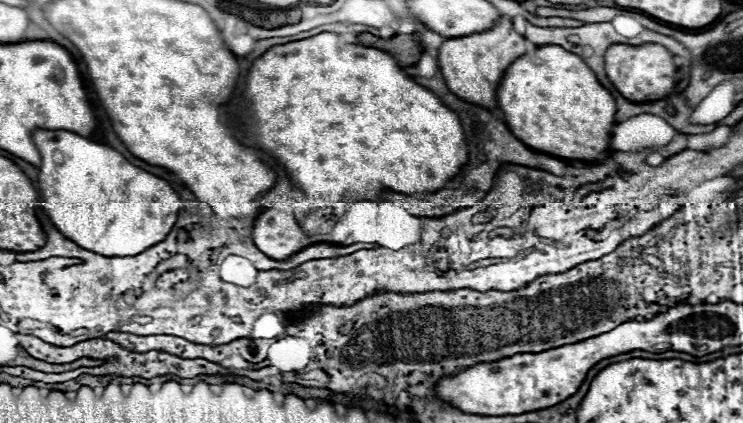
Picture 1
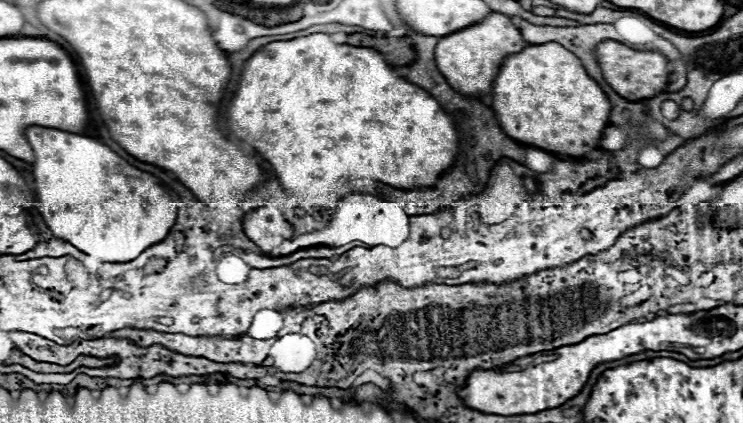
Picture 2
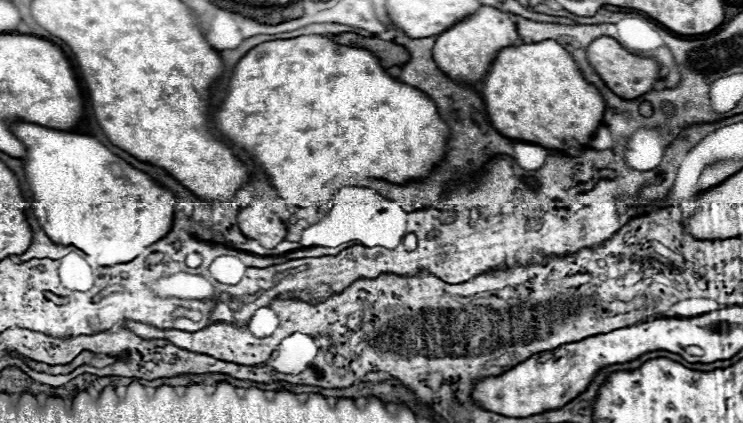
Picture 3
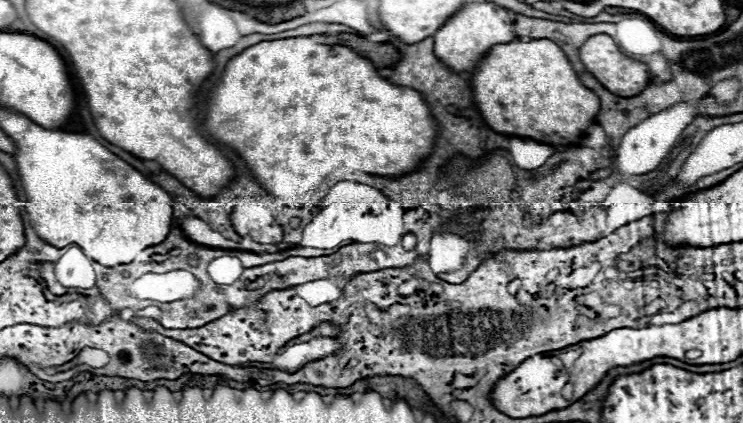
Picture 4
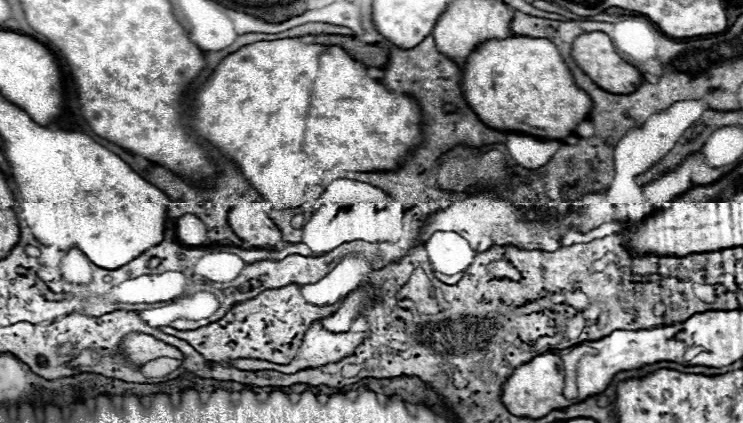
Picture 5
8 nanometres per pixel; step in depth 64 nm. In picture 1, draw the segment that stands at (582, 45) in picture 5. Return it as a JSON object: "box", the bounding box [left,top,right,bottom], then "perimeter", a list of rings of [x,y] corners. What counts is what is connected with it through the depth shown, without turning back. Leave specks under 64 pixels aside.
{"box":[606,44,678,102],"perimeter":[[[614,44],[606,52],[606,74],[616,90],[632,102],[654,102],[676,94],[678,68],[674,66],[674,54],[662,44]]]}

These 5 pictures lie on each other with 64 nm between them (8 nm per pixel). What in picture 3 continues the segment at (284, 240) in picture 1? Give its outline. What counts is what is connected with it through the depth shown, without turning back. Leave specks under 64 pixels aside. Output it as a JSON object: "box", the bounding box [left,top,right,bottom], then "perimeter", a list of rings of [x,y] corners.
{"box":[238,202,288,248],"perimeter":[[[264,202],[242,206],[238,212],[238,224],[246,238],[256,240],[264,248],[274,248],[288,234],[284,222],[270,208],[264,208]]]}

